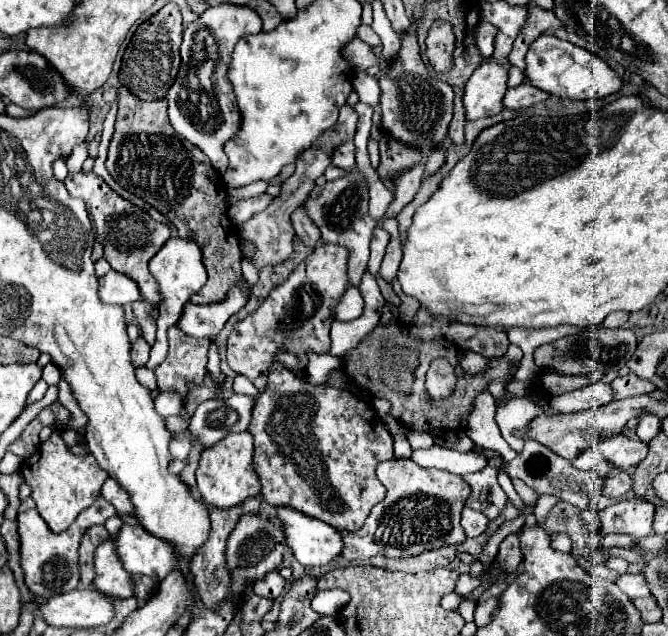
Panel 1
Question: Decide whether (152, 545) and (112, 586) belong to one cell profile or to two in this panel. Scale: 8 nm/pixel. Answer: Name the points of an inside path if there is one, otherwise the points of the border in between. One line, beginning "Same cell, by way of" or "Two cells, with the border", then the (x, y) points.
Two cells, with the border (113, 538), (116, 546), (116, 551), (119, 553), (120, 559), (123, 561), (125, 570), (128, 570), (130, 573), (132, 573)

